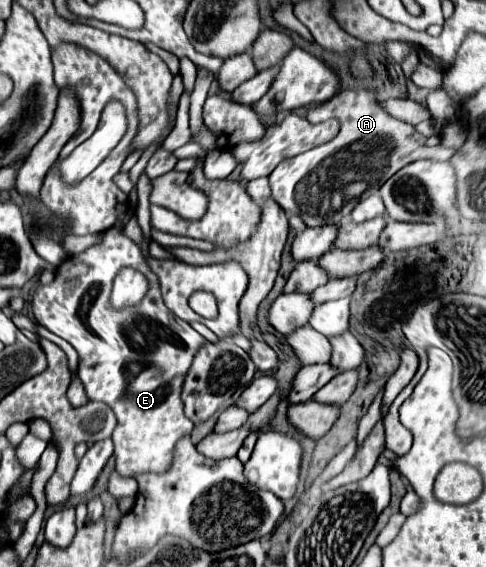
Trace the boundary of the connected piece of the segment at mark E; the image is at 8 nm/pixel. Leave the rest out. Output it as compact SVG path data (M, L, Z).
M109 229L105 231L103 241L91 245L83 253L67 255L67 259L57 267L55 279L49 285L37 285L35 295L31 299L31 307L33 307L33 317L41 327L49 329L51 333L71 343L79 353L77 373L85 385L89 399L103 401L115 411L117 425L113 431L113 443L115 443L117 471L123 477L135 477L137 473L147 473L147 471L153 473L167 471L173 459L175 443L183 435L191 433L193 423L183 413L181 387L187 369L197 349L205 343L205 339L189 323L167 311L159 293L147 293L143 297L143 303L139 303L139 307L129 307L127 311L117 311L117 315L109 315L109 291L115 275L123 267L135 267L135 271L143 271L147 279L157 281L157 277L147 267L141 249L131 239L127 239L119 229Z

